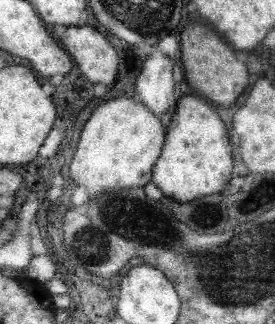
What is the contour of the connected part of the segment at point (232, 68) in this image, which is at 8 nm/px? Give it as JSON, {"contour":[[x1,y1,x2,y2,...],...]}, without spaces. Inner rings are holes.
{"contour":[[206,25,186,27,180,35,180,43,182,43,182,61,188,85,198,89,198,93,206,95,218,107,224,107,224,110,234,105,234,101,248,85,248,69,244,63,236,59,236,53,216,35,212,27]]}

